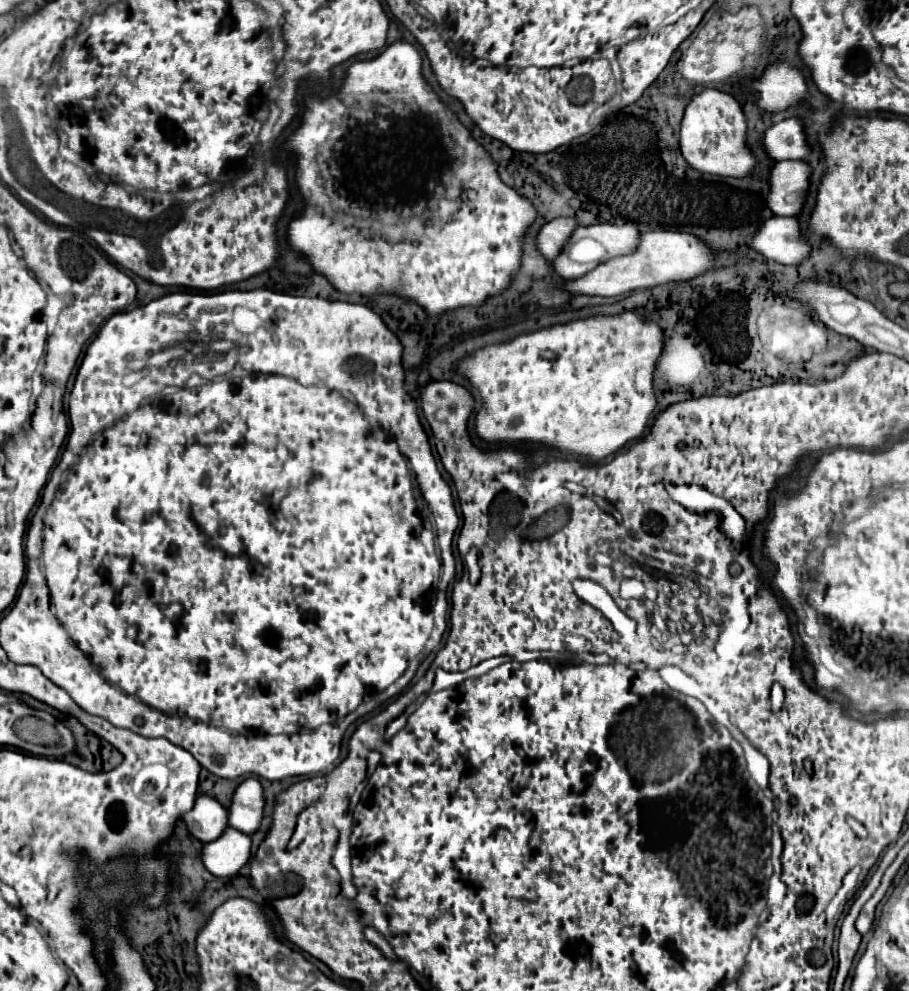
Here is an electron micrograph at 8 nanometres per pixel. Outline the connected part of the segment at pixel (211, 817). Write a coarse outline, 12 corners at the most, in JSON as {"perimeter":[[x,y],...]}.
{"perimeter":[[201,795],[185,819],[203,843],[229,827],[229,811]]}

